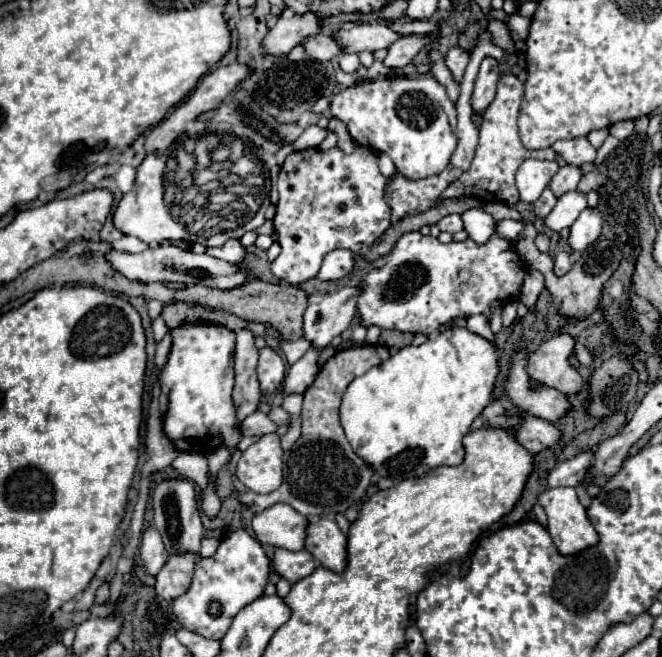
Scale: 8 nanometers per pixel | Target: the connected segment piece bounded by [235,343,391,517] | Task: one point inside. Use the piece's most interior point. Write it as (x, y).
(323, 474)

